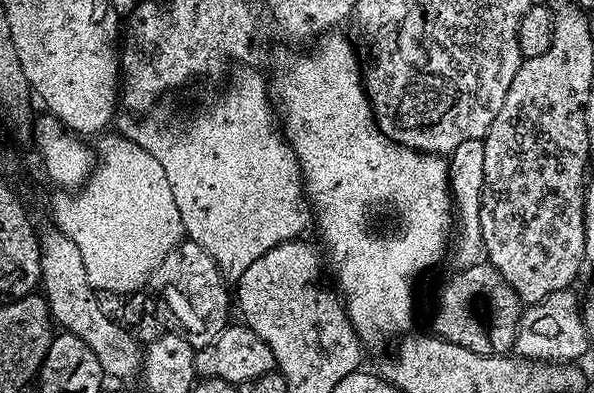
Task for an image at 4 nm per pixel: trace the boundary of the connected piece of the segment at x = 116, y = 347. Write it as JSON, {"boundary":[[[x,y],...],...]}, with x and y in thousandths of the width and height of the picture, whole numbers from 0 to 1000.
{"boundary":[[[86,585],[69,593],[67,628],[71,636],[67,743],[76,753],[79,779],[84,781],[89,822],[99,837],[140,863],[160,893],[162,911],[168,911],[168,931],[180,959],[231,959],[239,934],[241,878],[219,847],[219,837],[210,824],[180,809],[168,791],[165,743],[148,718],[148,697],[141,687],[141,656],[135,656],[135,636],[128,616],[121,616],[106,590]]]}

